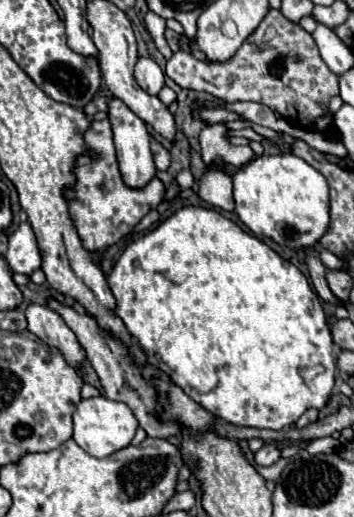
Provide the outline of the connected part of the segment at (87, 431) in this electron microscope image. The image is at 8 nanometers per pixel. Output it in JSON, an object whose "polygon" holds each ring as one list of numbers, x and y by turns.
{"polygon":[[106,396,80,400,72,418,74,418,74,434,72,434,74,442,94,458,106,458,112,452,126,448,138,428,138,422,130,412,130,408,122,402,108,400]]}

